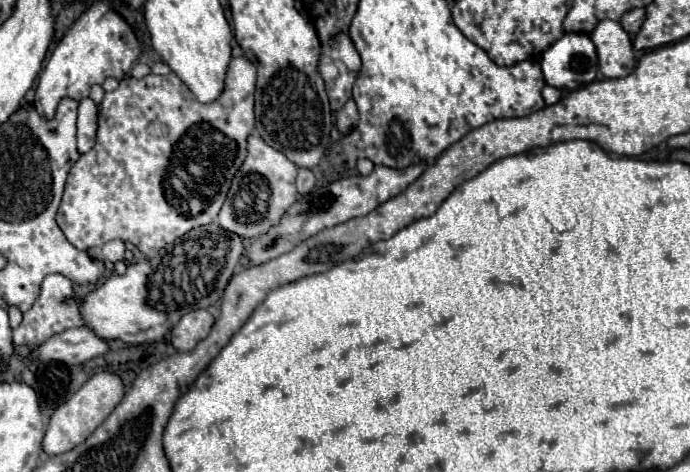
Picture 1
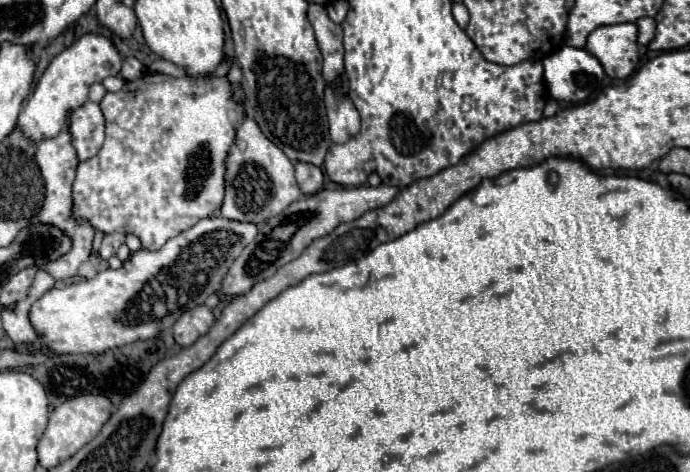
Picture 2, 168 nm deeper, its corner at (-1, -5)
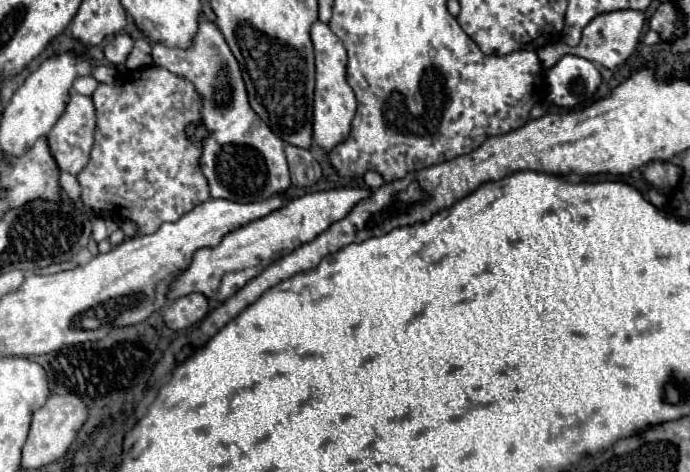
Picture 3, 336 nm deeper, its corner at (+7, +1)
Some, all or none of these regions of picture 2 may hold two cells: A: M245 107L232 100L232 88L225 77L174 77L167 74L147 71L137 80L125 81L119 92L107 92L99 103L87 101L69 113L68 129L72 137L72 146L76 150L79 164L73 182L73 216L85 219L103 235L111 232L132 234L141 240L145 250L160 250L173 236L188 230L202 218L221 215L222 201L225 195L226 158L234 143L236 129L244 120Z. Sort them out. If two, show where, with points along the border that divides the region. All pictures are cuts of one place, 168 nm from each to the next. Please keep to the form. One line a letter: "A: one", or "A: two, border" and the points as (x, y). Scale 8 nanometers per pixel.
A: two, border (99, 103), (98, 105), (104, 118), (103, 143), (92, 157), (79, 162)

